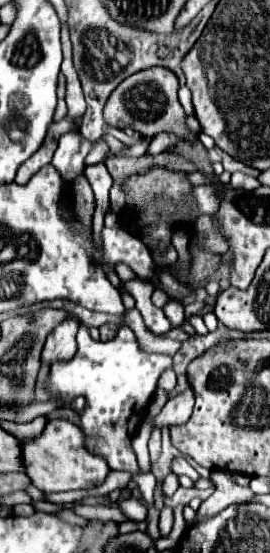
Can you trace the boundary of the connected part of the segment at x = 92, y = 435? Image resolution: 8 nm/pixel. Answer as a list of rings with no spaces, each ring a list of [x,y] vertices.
[[[83,323],[80,324],[77,336],[77,350],[76,356],[64,364],[52,364],[50,366],[50,376],[48,376],[48,390],[50,392],[58,392],[58,396],[64,400],[64,404],[68,406],[68,402],[76,396],[84,396],[88,406],[84,412],[80,412],[80,428],[84,430],[86,434],[86,446],[90,452],[94,454],[100,454],[106,458],[108,466],[112,470],[126,470],[126,472],[132,472],[134,474],[134,482],[138,486],[138,490],[148,496],[148,504],[152,506],[154,504],[154,486],[156,486],[156,478],[154,474],[142,474],[138,464],[136,464],[136,454],[134,450],[130,448],[130,442],[136,434],[136,428],[138,424],[142,422],[142,418],[146,416],[146,406],[156,390],[156,382],[158,382],[158,376],[172,366],[172,356],[168,354],[150,354],[150,352],[144,352],[138,344],[138,338],[136,334],[130,330],[126,325],[121,325],[118,330],[118,334],[108,340],[108,342],[94,342],[92,340],[88,327]]]

